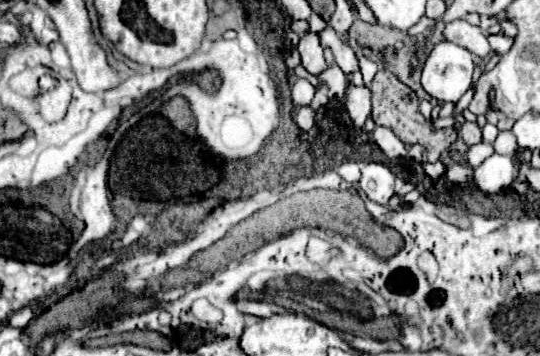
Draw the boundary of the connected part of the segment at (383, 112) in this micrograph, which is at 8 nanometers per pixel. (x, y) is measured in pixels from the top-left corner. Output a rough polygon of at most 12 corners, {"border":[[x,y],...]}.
{"border":[[392,72],[372,80],[372,118],[436,162],[458,128],[432,130]]}

